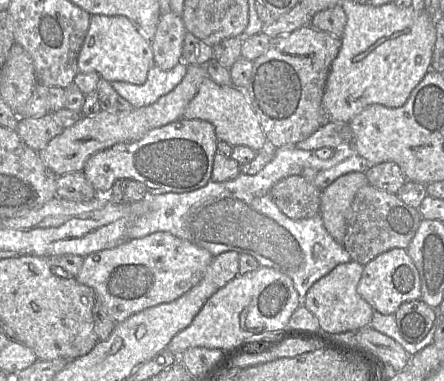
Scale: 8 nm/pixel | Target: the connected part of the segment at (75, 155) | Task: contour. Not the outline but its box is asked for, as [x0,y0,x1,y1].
[38,65,208,175]

